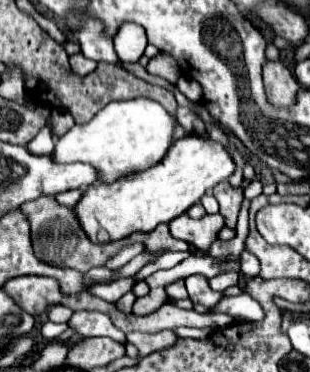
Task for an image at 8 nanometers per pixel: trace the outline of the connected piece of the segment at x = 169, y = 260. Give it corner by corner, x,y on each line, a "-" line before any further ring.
188,251
186,252
169,252
161,257
159,257
156,262
149,263
146,266
144,266
136,275
136,279
138,281
145,280
150,274
153,274
154,272
158,270
163,269
170,269
182,262
184,259
188,258
191,253

